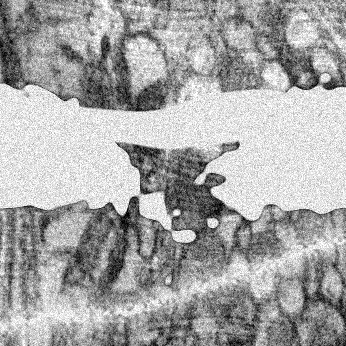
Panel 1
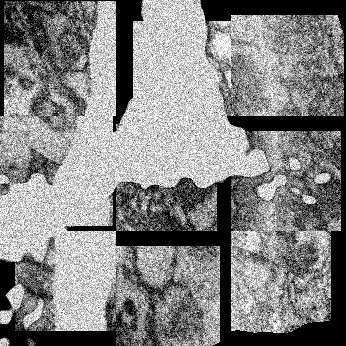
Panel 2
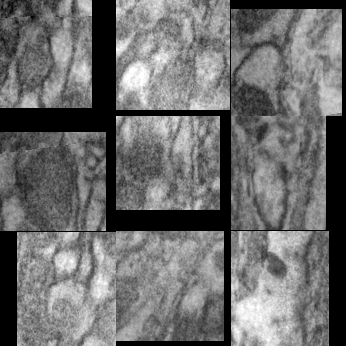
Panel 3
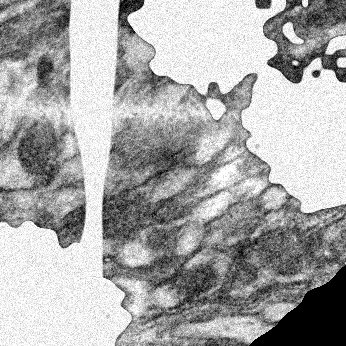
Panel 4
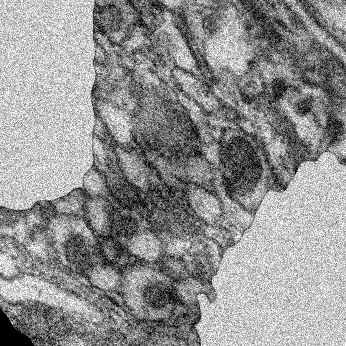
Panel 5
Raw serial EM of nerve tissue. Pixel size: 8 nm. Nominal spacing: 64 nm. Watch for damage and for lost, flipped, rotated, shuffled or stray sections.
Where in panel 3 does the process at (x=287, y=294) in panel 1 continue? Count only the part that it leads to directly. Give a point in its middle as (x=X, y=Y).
(x=100, y=287)

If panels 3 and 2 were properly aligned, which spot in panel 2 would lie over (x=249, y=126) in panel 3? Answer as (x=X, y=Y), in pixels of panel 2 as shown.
(x=51, y=106)

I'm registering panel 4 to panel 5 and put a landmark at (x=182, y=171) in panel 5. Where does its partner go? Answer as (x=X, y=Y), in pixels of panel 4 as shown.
(x=122, y=172)

